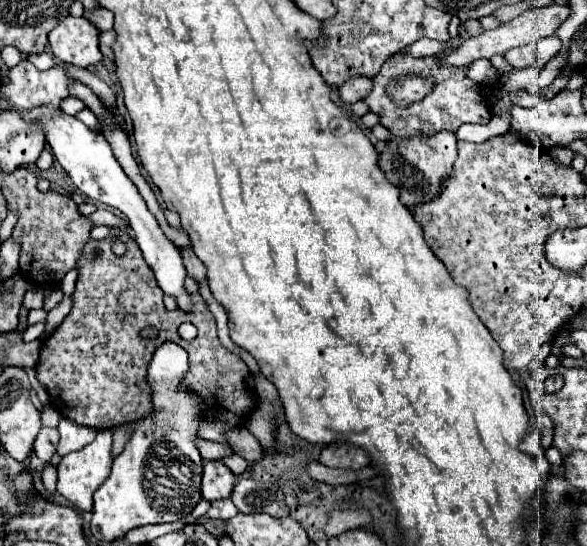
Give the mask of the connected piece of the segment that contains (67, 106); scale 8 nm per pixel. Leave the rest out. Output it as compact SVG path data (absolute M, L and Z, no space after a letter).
M69 96L61 102L60 108L66 114L75 116L77 112L83 110L83 108L86 108L86 106L78 98Z

